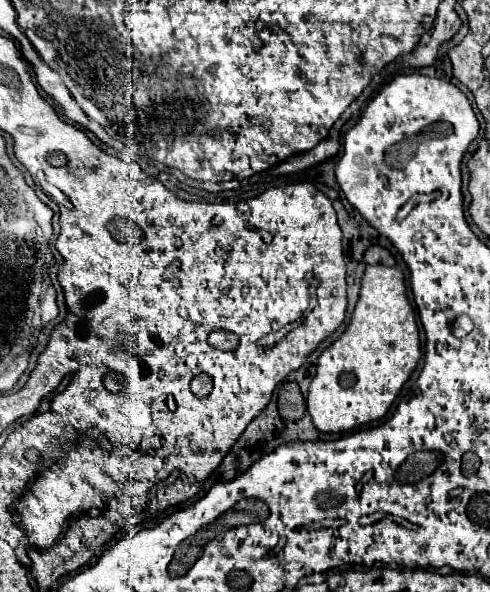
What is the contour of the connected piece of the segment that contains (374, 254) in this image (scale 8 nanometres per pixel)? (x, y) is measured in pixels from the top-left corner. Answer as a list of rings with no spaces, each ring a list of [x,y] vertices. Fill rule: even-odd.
[[[371,246],[365,252],[365,262],[367,264],[387,264],[387,266],[395,266],[393,256],[385,248],[381,248],[381,246]]]

